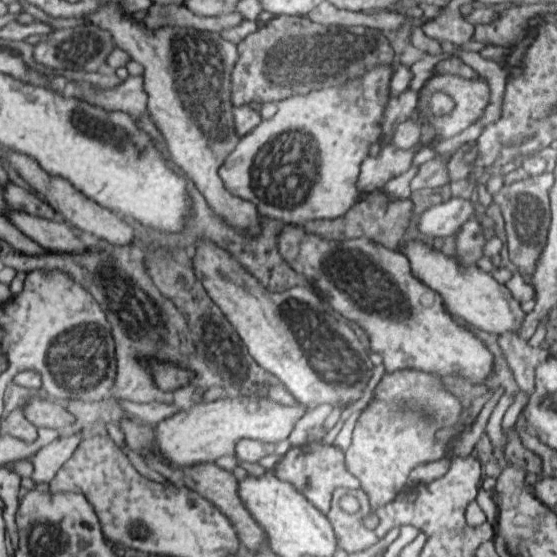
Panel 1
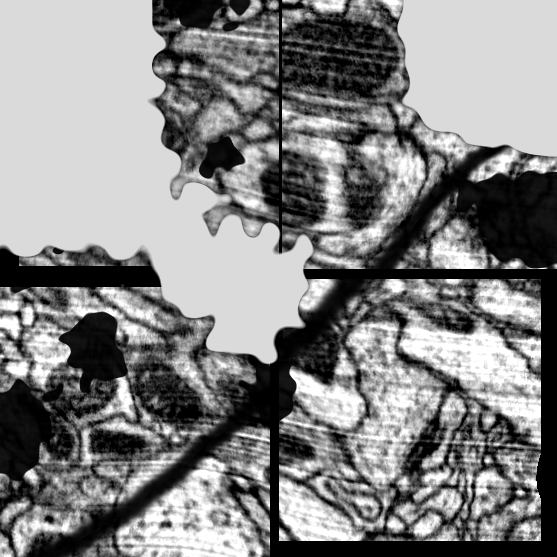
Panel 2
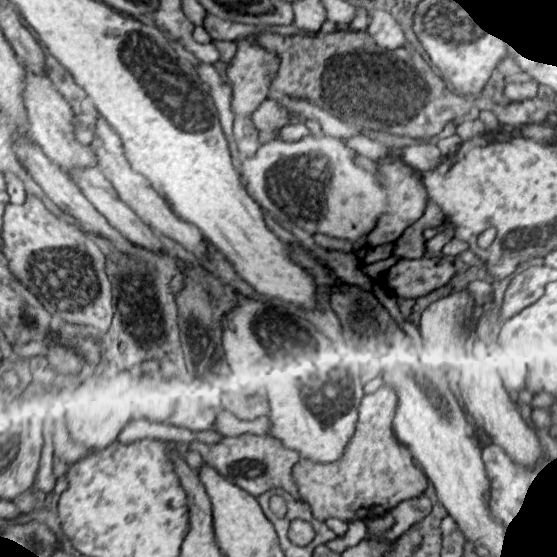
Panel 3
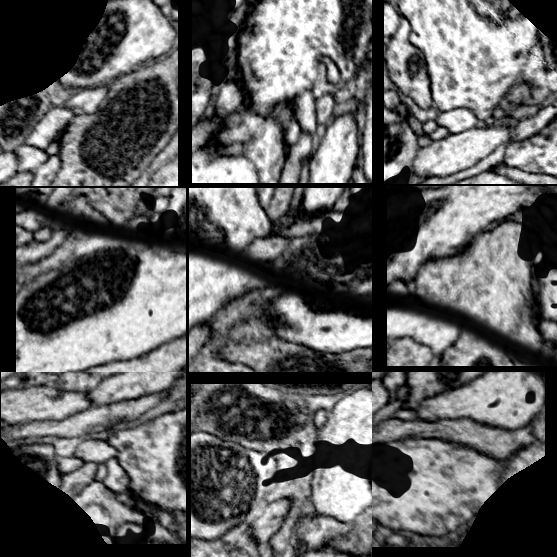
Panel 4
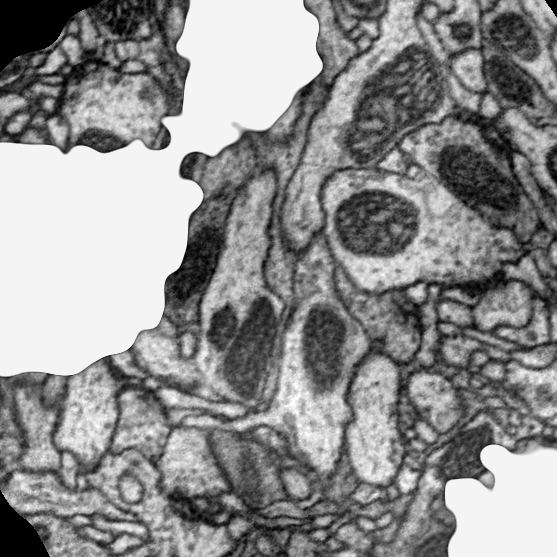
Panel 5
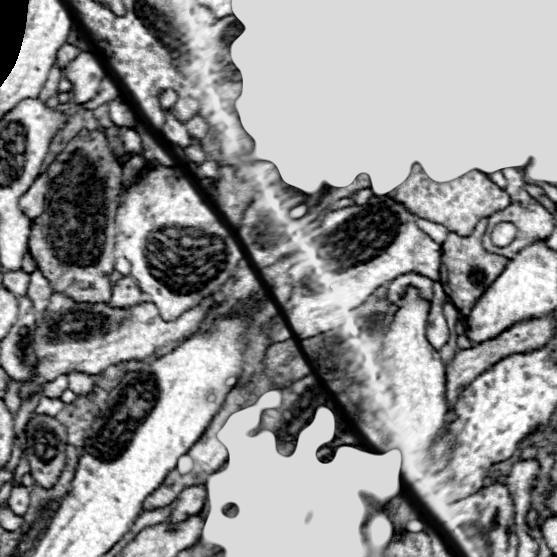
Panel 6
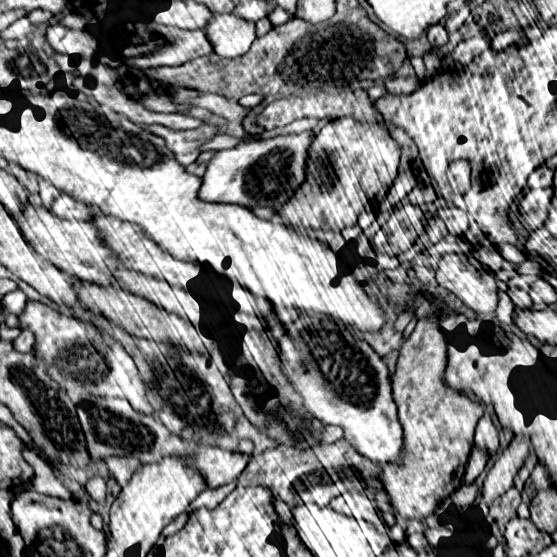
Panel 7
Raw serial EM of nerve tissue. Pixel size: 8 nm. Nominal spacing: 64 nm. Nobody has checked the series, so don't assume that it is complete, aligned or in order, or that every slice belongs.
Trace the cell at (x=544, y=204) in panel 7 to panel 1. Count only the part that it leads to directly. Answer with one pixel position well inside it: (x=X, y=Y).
(x=526, y=204)

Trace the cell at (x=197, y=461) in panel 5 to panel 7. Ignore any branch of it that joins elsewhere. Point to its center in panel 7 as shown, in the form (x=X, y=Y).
(x=439, y=429)

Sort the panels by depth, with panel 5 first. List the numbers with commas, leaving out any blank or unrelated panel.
5, 1, 6, 4, 3, 2, 7

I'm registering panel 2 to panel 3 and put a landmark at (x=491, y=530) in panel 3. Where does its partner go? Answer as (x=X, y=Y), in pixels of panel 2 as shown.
(x=527, y=396)

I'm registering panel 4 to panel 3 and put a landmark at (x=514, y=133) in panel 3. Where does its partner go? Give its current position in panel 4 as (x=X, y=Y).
(x=250, y=3)

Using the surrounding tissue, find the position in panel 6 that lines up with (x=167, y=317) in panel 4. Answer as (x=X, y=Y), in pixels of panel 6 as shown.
(x=210, y=384)

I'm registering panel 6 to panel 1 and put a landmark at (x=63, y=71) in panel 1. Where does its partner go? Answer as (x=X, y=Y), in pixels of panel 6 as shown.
(x=62, y=452)

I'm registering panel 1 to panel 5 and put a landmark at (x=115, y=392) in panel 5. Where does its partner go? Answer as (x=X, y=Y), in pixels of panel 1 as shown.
(x=278, y=478)

